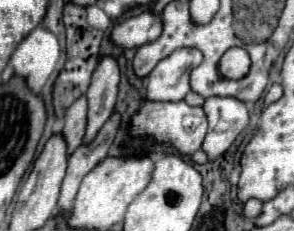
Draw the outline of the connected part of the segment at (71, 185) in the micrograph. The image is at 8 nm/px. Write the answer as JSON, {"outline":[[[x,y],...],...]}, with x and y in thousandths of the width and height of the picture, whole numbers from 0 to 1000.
{"outline":[[[381,498],[306,628],[272,628],[238,671],[224,766],[218,766],[211,818],[204,818],[190,931],[224,931],[224,922],[245,913],[245,870],[265,835],[265,810],[272,810],[286,758],[299,758],[361,680],[361,654],[367,654],[381,602],[388,602],[401,550],[408,550],[408,506]]]}

